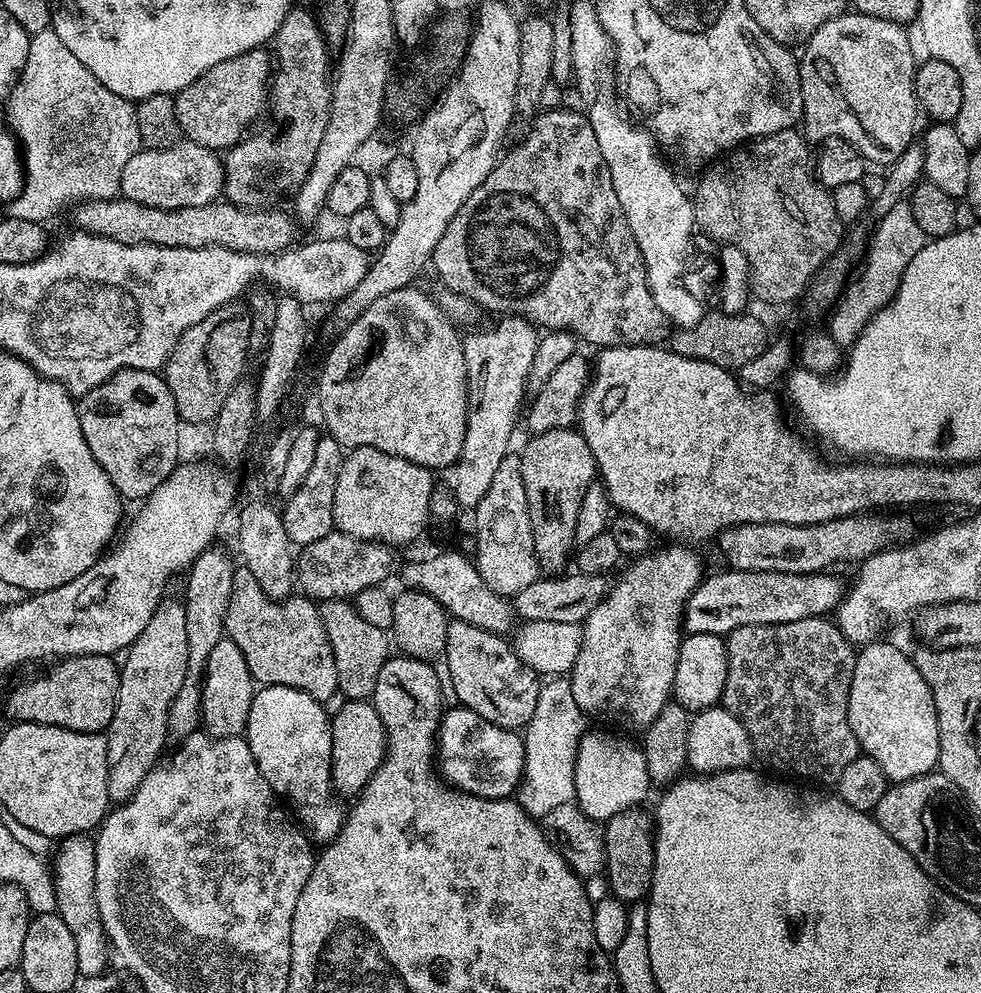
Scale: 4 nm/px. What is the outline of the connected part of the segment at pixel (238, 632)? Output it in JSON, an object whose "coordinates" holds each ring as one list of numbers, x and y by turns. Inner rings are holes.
{"coordinates":[[247,566,237,567,234,574,234,586,230,590,230,606,226,610,224,631,227,639,232,640,242,650,242,658,246,658,246,666,250,666,250,674,257,685,286,686,297,688,313,696,315,700,328,702,333,695,337,695,336,667,334,654,330,650,330,642,326,638,324,620,319,614,313,615,312,640,296,640,296,620,292,617,292,608,288,602,281,602,265,592,264,587,250,574]]}

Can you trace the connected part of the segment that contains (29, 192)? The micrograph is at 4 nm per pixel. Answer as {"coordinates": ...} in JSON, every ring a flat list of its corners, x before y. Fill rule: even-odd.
{"coordinates":[[51,27,31,33,26,66,12,85,6,107,6,123,22,149,24,166,24,189,7,205,9,217,48,222,68,203,111,200,120,196,122,170,126,170,126,162,130,162,130,158,142,148,136,104,114,94,114,90,106,90,106,86,102,86,102,82,98,82,98,78,94,78,94,74,70,54,70,50,66,50,62,38,58,38]]}

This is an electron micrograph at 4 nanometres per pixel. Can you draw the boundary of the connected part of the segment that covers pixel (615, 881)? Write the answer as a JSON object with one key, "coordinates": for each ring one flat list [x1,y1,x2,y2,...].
{"coordinates":[[637,806,614,814,603,825,604,872,608,876,607,890,623,902,640,902,647,897,652,883,652,872,656,868,656,841,654,820,651,815]]}

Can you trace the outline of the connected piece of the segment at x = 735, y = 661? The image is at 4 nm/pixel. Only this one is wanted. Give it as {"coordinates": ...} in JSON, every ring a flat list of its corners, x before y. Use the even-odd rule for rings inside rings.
{"coordinates":[[823,616,802,618,798,622,738,626,738,630,728,633,726,643,728,645,728,669,726,670,726,686,724,687,722,706,727,712,734,714,734,718,738,718,738,722,742,722,742,726,746,726,746,730,752,739,752,750,755,759,757,761,761,760,766,767,773,768,776,772,785,772,788,775,785,777,795,778,800,782,811,782,816,786,824,786,820,784,835,785,836,780,842,778,842,770,846,770,846,766,850,766,850,762,854,762,854,758,861,755,860,743,856,740,856,735,850,726,850,718,848,717,850,682,854,678,854,662,857,654,854,645,844,637,838,625]]}

